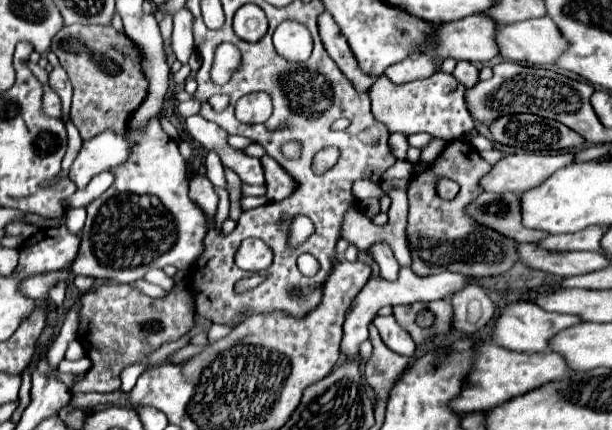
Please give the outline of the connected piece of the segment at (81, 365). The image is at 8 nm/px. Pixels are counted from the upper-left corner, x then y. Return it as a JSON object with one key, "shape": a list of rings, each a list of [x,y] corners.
{"shape":[[[84,355],[82,359],[78,359],[78,361],[68,361],[68,359],[64,359],[64,361],[60,361],[60,371],[64,371],[64,373],[80,373],[80,375],[84,375],[88,369],[90,369],[90,359]]]}

